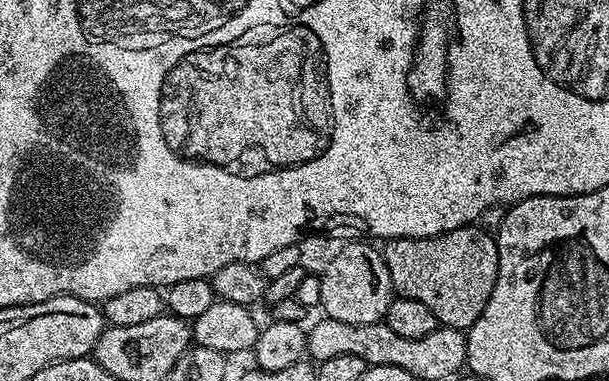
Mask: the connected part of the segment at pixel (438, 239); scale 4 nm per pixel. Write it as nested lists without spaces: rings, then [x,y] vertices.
[[[477,224],[465,225],[456,231],[448,231],[435,237],[396,237],[387,240],[385,245],[388,275],[397,296],[424,303],[424,307],[428,307],[428,311],[436,315],[439,326],[448,329],[465,331],[474,326],[476,319],[480,319],[498,278],[498,242],[487,230]]]

